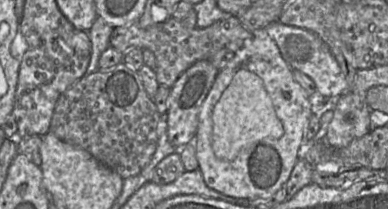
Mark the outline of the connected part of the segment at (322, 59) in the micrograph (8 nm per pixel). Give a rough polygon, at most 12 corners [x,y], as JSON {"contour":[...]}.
{"contour":[[266,27],[292,70],[325,98],[348,84],[328,45],[304,28]]}

